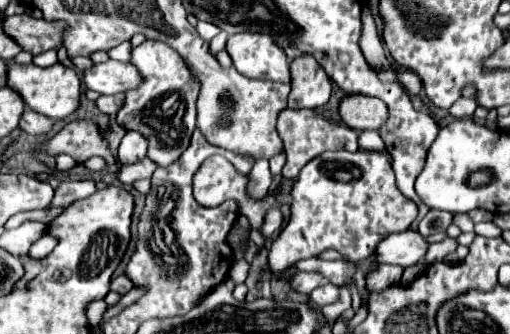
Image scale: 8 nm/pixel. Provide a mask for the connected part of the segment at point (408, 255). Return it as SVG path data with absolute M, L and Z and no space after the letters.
M404 231L404 233L394 233L384 241L380 241L374 255L376 255L376 263L410 267L424 259L426 249L428 243L420 233Z

